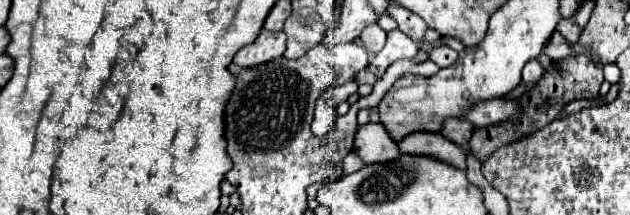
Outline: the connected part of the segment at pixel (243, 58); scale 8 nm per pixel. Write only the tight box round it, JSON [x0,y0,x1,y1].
[234,29,286,67]

